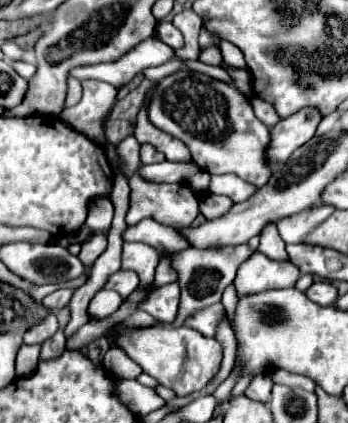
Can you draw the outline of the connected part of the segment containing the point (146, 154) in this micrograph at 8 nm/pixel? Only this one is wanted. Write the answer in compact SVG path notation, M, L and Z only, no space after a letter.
M149 144L141 146L141 162L143 164L157 164L163 160L165 160L165 156L161 152L157 152L153 146L149 146Z

